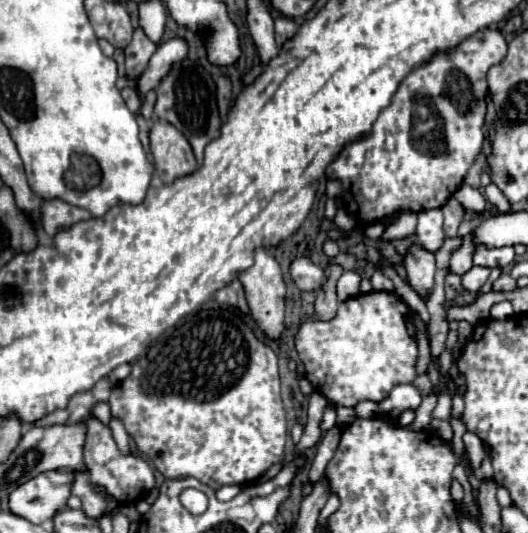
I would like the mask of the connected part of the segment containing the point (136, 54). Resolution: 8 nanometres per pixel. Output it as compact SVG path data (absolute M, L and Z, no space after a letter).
M136 28L132 42L126 46L124 52L126 52L126 74L130 78L138 78L148 66L152 54L156 52L156 44L150 42L140 28Z

